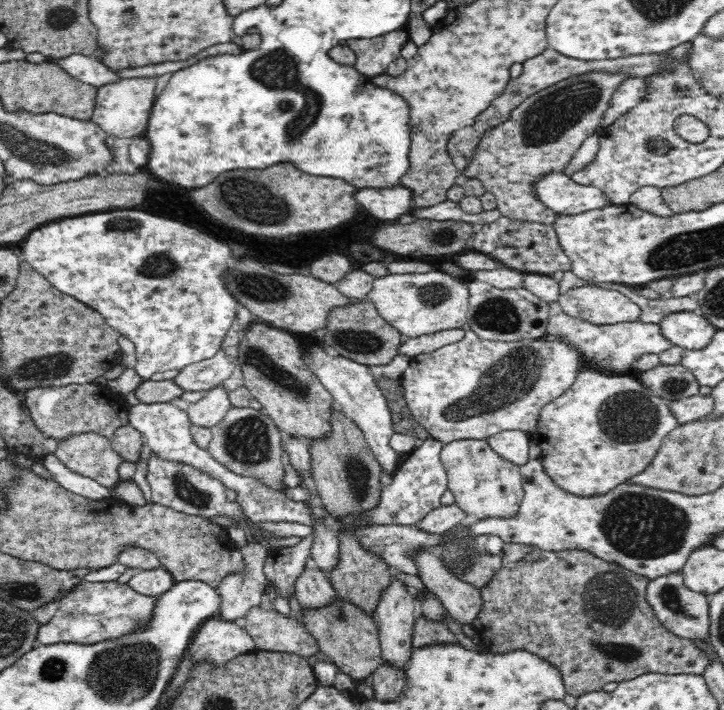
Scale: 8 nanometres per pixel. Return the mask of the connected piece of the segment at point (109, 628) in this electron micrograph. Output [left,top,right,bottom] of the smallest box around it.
[36,580,156,645]

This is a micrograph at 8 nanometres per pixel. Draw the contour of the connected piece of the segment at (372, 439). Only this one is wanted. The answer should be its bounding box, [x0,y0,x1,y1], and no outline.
[305,342,400,475]

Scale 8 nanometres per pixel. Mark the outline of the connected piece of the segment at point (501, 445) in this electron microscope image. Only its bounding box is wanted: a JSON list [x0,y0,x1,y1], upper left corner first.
[488,430,531,467]

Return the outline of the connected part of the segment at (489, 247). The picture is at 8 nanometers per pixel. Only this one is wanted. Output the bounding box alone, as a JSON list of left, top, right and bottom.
[468,214,572,275]

